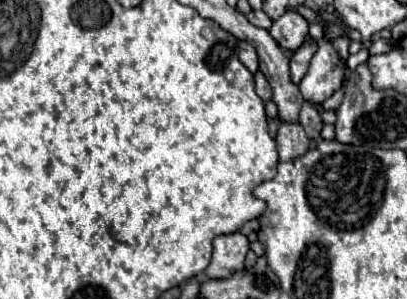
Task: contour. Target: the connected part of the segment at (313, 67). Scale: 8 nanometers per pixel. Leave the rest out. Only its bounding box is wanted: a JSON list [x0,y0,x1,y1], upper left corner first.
[300,24,346,104]

